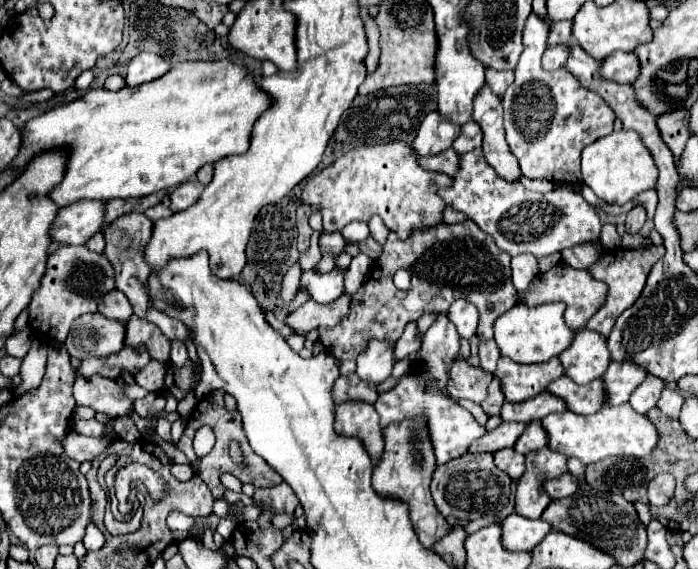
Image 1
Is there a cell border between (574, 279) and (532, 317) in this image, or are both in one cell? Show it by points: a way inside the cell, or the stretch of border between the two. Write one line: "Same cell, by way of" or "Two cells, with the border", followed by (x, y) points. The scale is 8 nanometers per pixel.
Two cells, with the border (518, 303), (524, 304), (524, 306), (536, 307), (545, 303), (564, 302), (566, 324), (571, 329), (577, 331)

